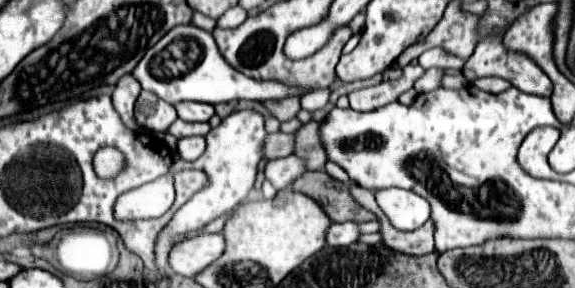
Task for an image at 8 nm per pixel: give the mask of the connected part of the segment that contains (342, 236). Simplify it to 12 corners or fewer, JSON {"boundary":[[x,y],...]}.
{"boundary":[[333,223],[325,241],[345,247],[359,239],[357,223]]}

